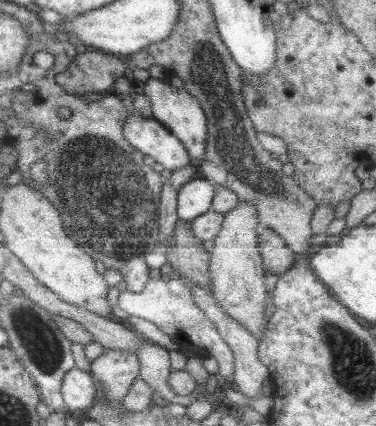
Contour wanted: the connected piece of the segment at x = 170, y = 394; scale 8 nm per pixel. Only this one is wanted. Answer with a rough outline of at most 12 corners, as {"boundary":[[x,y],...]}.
{"boundary":[[145,339],[141,378],[158,401],[191,406],[169,384],[171,350]]}

